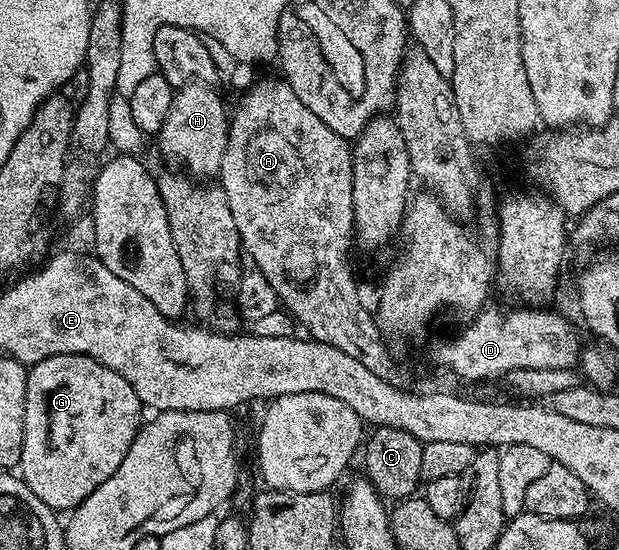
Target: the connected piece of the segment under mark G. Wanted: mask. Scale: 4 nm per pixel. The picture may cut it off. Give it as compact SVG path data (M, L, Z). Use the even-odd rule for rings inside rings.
M58 354L31 365L26 378L26 414L24 415L24 433L22 434L22 458L18 469L20 479L26 486L30 486L30 490L34 490L34 494L38 494L38 498L42 498L42 502L46 502L46 506L50 506L53 510L76 508L87 496L94 494L94 490L98 490L98 486L102 486L102 482L106 482L106 478L110 478L114 474L114 470L118 470L118 466L122 466L122 458L126 458L126 450L130 450L136 433L142 427L140 412L142 413L142 405L138 394L134 394L134 386L130 386L130 382L126 382L126 378L122 378L122 374L102 366L102 362L98 362L94 358L78 354Z

